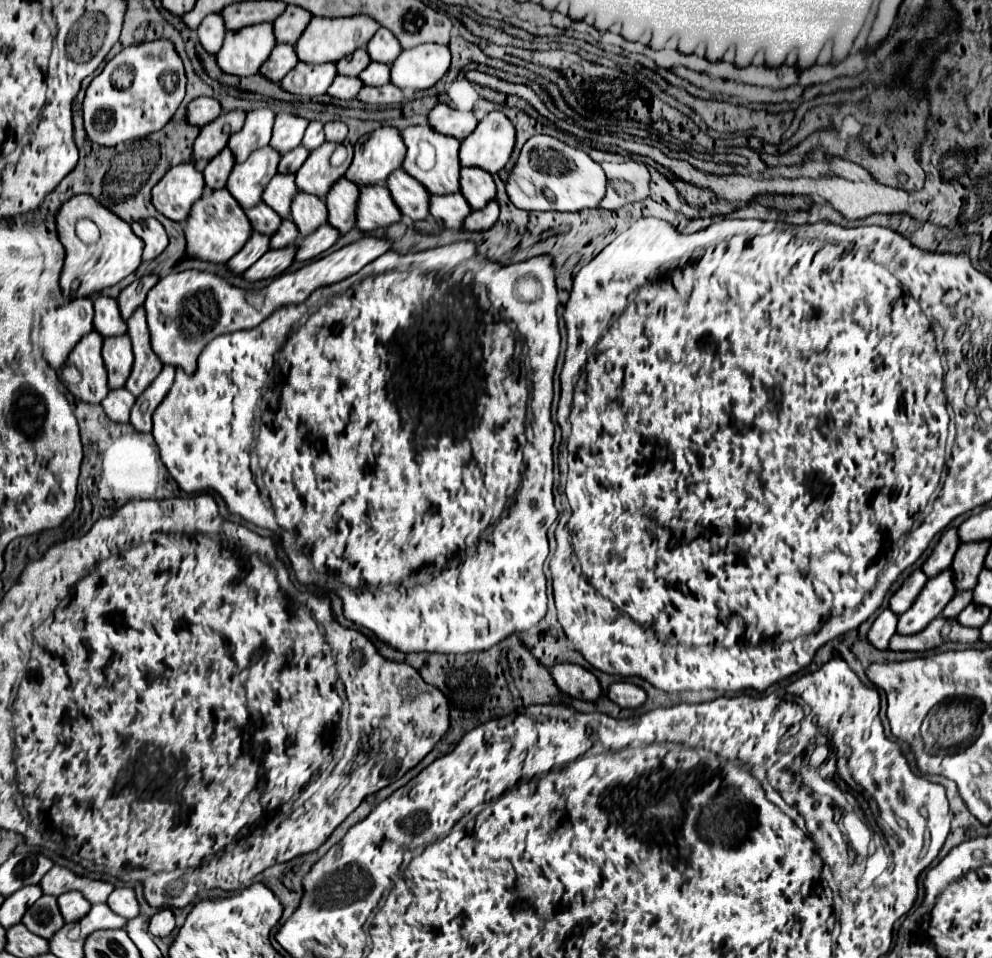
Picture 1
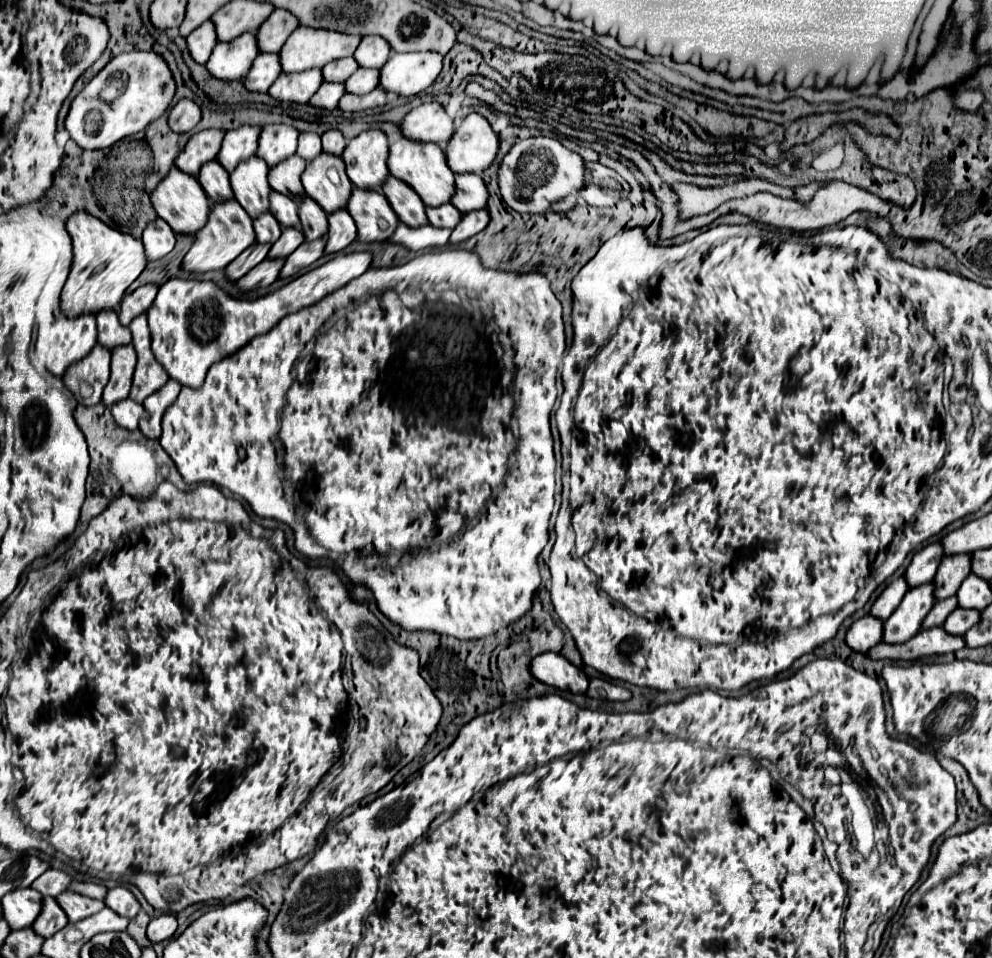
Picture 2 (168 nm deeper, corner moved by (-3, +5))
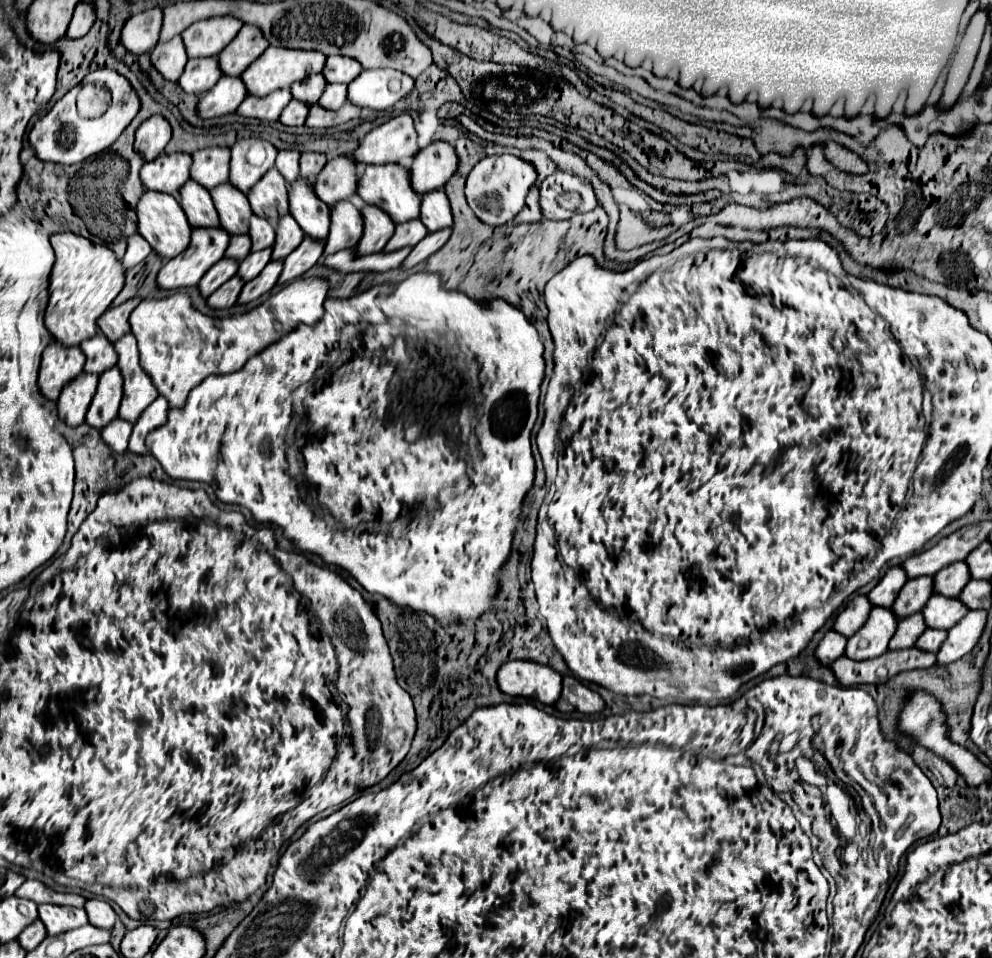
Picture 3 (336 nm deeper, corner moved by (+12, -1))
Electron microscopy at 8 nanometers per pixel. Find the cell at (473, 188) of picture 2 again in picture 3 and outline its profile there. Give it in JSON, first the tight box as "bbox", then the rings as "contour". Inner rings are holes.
{"bbox":[420,189,454,233],"contour":[[[444,189],[424,193],[420,219],[426,223],[430,233],[452,225],[452,219],[454,219],[452,217],[452,207],[450,207],[450,199],[448,199]]]}

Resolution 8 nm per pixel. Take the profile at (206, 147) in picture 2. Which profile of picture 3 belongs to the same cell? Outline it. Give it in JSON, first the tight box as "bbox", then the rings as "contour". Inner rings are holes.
{"bbox":[140,153,190,197],"contour":[[[162,153],[154,161],[144,163],[144,167],[140,169],[140,177],[146,189],[164,191],[178,197],[180,187],[190,179],[190,165],[190,153]]]}

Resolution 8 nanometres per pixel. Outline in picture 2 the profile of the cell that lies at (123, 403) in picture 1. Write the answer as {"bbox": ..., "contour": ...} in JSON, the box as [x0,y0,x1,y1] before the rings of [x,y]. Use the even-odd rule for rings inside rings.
{"bbox":[111,399,145,431],"contour":[[[123,399],[111,407],[111,413],[113,413],[119,427],[123,427],[127,431],[137,431],[137,423],[143,417],[145,409],[143,409],[143,405],[135,403],[131,399]]]}

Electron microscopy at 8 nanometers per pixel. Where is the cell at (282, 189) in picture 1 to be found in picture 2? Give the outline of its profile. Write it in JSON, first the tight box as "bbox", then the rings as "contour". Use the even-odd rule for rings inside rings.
{"bbox":[271,191,301,227],"contour":[[[273,191],[271,193],[271,213],[275,213],[275,219],[279,221],[279,225],[285,227],[301,227],[299,225],[299,215],[297,215],[297,205],[295,201],[291,201],[289,197]]]}

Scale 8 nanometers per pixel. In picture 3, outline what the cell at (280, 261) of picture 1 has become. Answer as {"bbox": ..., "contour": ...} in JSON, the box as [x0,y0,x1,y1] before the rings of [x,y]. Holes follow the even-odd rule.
{"bbox":[208,275,244,309],"contour":[[[238,275],[232,277],[228,283],[224,283],[218,291],[214,291],[208,297],[208,305],[214,309],[230,309],[232,305],[238,303],[242,287],[244,287],[244,281]]]}

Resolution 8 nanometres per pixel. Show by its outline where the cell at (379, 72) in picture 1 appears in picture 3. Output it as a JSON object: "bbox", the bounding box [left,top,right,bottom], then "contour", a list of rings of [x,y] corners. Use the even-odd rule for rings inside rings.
{"bbox":[318,83,348,111],"contour":[[[330,83],[324,91],[324,95],[320,97],[318,105],[336,111],[346,103],[346,95],[348,95],[348,85],[346,83]]]}

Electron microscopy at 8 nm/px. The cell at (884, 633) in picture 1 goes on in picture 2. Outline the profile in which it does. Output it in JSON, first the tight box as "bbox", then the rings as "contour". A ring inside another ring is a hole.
{"bbox":[845,615,883,653],"contour":[[[865,615],[851,623],[851,627],[845,633],[845,643],[857,653],[867,653],[873,645],[881,641],[881,633],[883,633],[883,621]]]}

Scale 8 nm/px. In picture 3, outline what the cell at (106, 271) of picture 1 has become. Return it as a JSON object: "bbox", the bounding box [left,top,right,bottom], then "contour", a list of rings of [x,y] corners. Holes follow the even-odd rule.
{"bbox":[46,231,126,345],"contour":[[[72,231],[54,233],[50,243],[56,251],[56,263],[50,275],[50,299],[46,307],[46,327],[54,339],[64,345],[80,345],[98,331],[100,315],[110,307],[126,283],[126,269],[112,249],[94,245]]]}

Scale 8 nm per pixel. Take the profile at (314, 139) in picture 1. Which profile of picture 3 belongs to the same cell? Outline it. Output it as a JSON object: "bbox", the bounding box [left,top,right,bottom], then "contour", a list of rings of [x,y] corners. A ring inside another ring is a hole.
{"bbox":[276,149,300,183],"contour":[[[284,149],[276,157],[276,169],[284,175],[284,179],[288,183],[298,179],[298,173],[300,173],[298,161],[300,161],[300,151],[296,151],[296,149]]]}

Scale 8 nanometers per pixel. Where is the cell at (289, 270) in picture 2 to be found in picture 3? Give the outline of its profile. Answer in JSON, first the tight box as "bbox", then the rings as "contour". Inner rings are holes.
{"bbox":[238,261,284,303],"contour":[[[272,261],[272,263],[268,263],[256,279],[252,279],[252,281],[248,281],[248,283],[244,285],[244,291],[240,293],[238,303],[248,303],[248,301],[258,299],[258,297],[262,297],[264,293],[268,293],[268,291],[278,283],[282,269],[284,269],[284,263],[282,263],[282,261]]]}

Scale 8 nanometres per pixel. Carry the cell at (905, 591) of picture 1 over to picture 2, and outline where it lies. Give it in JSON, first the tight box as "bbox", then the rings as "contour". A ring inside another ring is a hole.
{"bbox":[871,577,909,621],"contour":[[[903,577],[893,579],[893,581],[883,589],[883,593],[875,599],[875,603],[873,603],[873,607],[871,607],[871,615],[873,615],[873,617],[879,617],[881,621],[885,621],[885,619],[897,609],[897,605],[901,603],[901,599],[903,599],[903,595],[905,595],[907,591],[909,591],[909,587],[907,587],[907,583],[905,583]]]}

